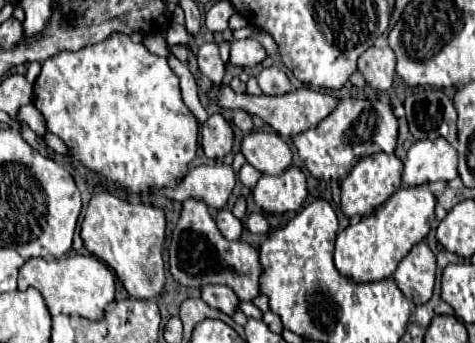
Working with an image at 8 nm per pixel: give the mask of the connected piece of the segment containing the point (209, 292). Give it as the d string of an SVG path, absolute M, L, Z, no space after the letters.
M203 285L201 287L201 299L213 307L213 309L221 309L223 313L231 315L233 311L237 311L237 295L225 287L225 285Z

